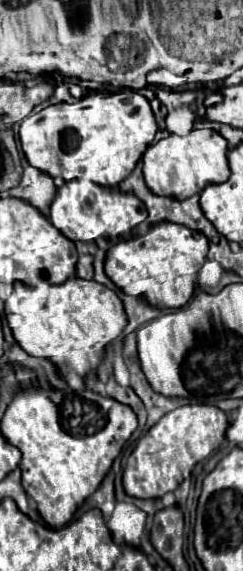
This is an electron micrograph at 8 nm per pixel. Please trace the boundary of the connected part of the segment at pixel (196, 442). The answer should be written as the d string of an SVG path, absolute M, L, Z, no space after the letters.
M187 404L179 406L173 412L165 414L135 446L133 454L127 460L127 466L123 470L123 486L125 492L133 498L143 498L143 500L155 500L163 498L167 492L173 492L181 482L183 482L183 470L191 472L191 468L207 458L223 440L225 440L225 430L227 430L227 414L219 410L217 406L207 406L207 404Z

